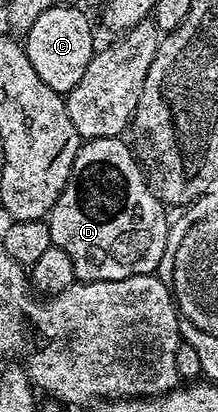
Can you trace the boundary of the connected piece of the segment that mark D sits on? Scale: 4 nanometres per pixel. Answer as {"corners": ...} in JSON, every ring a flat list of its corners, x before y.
{"corners":[[122,136,96,138,79,143,78,153,60,198,48,217,53,247,64,250,72,258,75,281,100,282,133,276,149,276,159,271,162,259,167,259,166,243,170,240,170,224,166,221,167,205,150,189,138,157]]}

